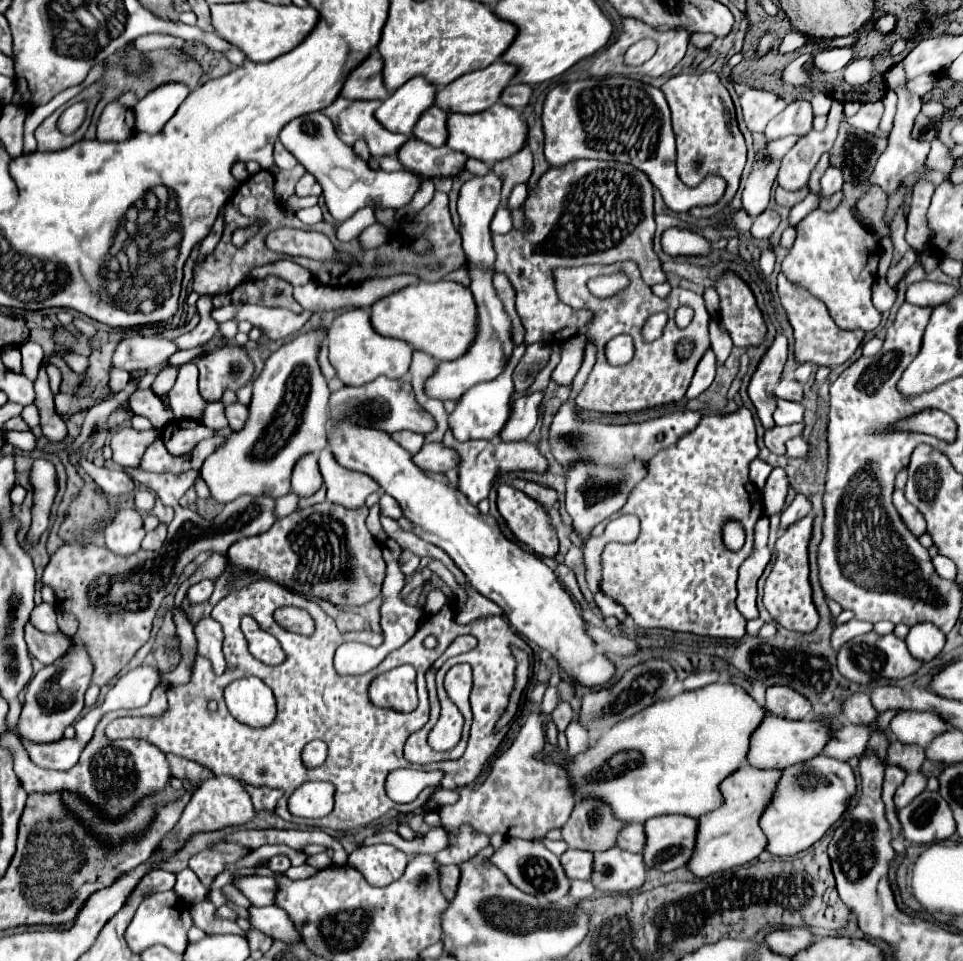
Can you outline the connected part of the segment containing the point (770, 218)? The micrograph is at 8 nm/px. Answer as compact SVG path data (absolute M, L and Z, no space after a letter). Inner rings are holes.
M766 209L760 217L754 219L750 235L754 239L768 239L776 231L778 223L780 223L780 215L776 211L772 211L772 209Z

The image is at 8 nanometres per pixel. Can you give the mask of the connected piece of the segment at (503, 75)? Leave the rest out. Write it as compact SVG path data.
M496 61L480 71L458 77L456 83L438 89L436 105L448 109L448 113L480 113L498 103L502 91L516 77L518 67Z

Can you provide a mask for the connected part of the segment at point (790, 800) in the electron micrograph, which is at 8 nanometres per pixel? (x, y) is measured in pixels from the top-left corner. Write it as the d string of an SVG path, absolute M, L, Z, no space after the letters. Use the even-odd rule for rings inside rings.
M820 755L784 769L776 797L760 819L760 827L768 837L766 851L776 857L806 851L842 817L852 795L856 795L856 777L852 777L852 769L844 761Z

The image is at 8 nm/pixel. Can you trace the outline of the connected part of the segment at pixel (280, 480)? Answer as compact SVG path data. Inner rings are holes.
M318 327L306 333L296 335L290 343L282 345L278 351L270 355L264 365L264 371L252 383L252 403L250 403L250 417L242 431L236 431L228 437L226 445L216 449L202 465L202 479L212 491L212 497L220 503L230 503L236 497L250 493L250 495L268 495L268 497L282 497L290 489L290 473L296 461L306 453L316 453L326 447L326 425L328 425L328 381L324 379L320 365L318 365L318 351L320 345L326 341L328 329Z

